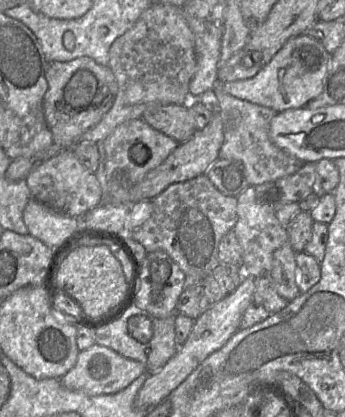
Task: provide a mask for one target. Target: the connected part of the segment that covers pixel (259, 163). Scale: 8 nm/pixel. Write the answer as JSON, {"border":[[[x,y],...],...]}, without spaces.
{"border":[[[218,83],[213,89],[217,100],[217,111],[223,123],[224,140],[219,150],[219,159],[236,159],[242,162],[246,180],[250,185],[259,185],[290,176],[297,172],[305,162],[277,147],[269,137],[269,127],[272,118],[277,114],[273,109],[236,98],[222,90]]]}

